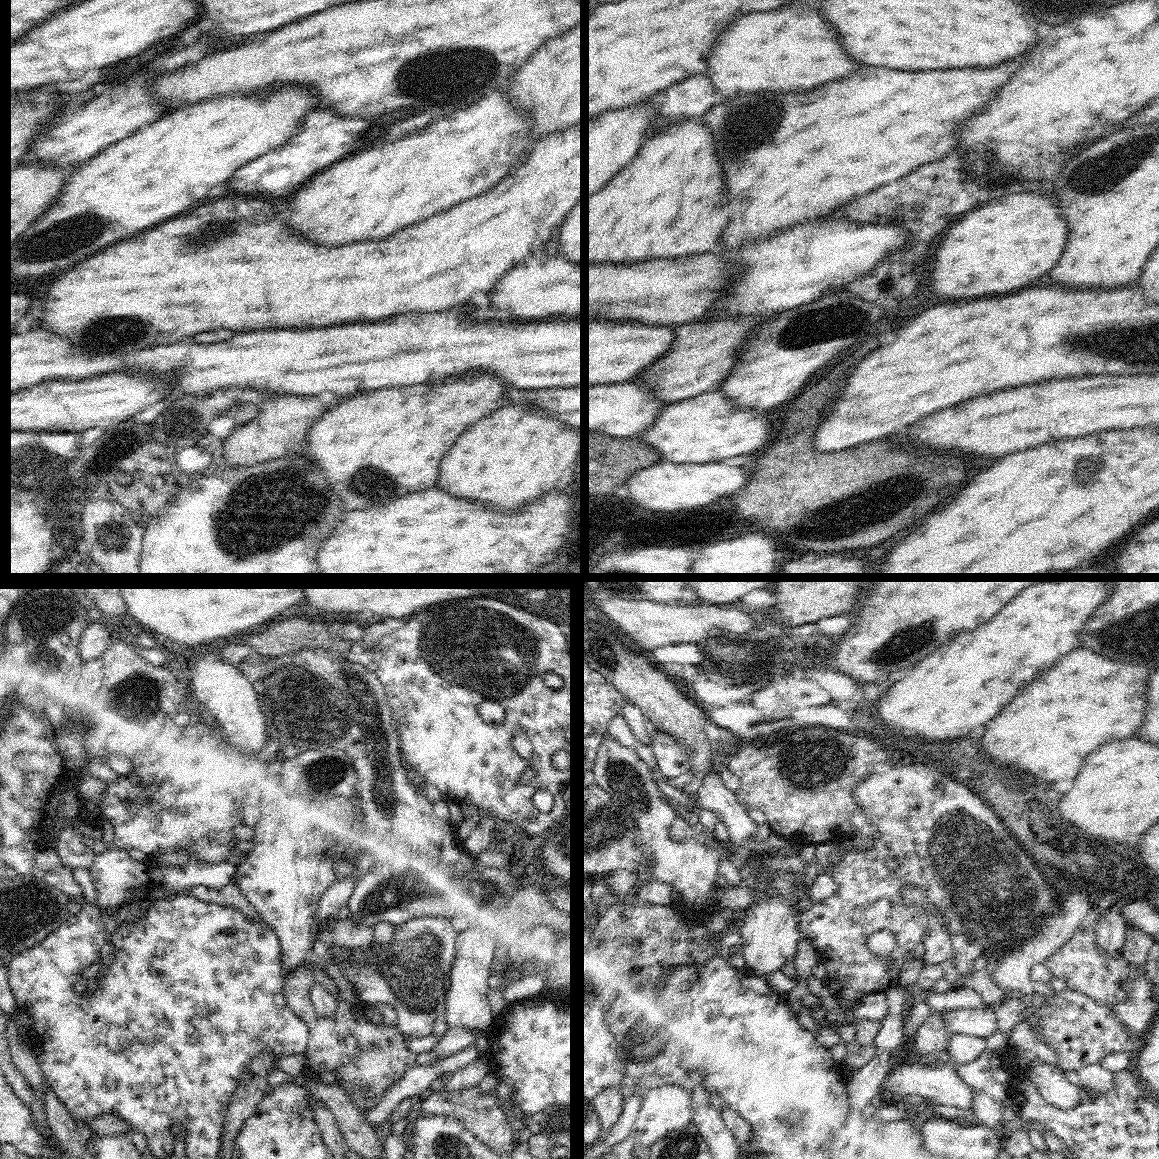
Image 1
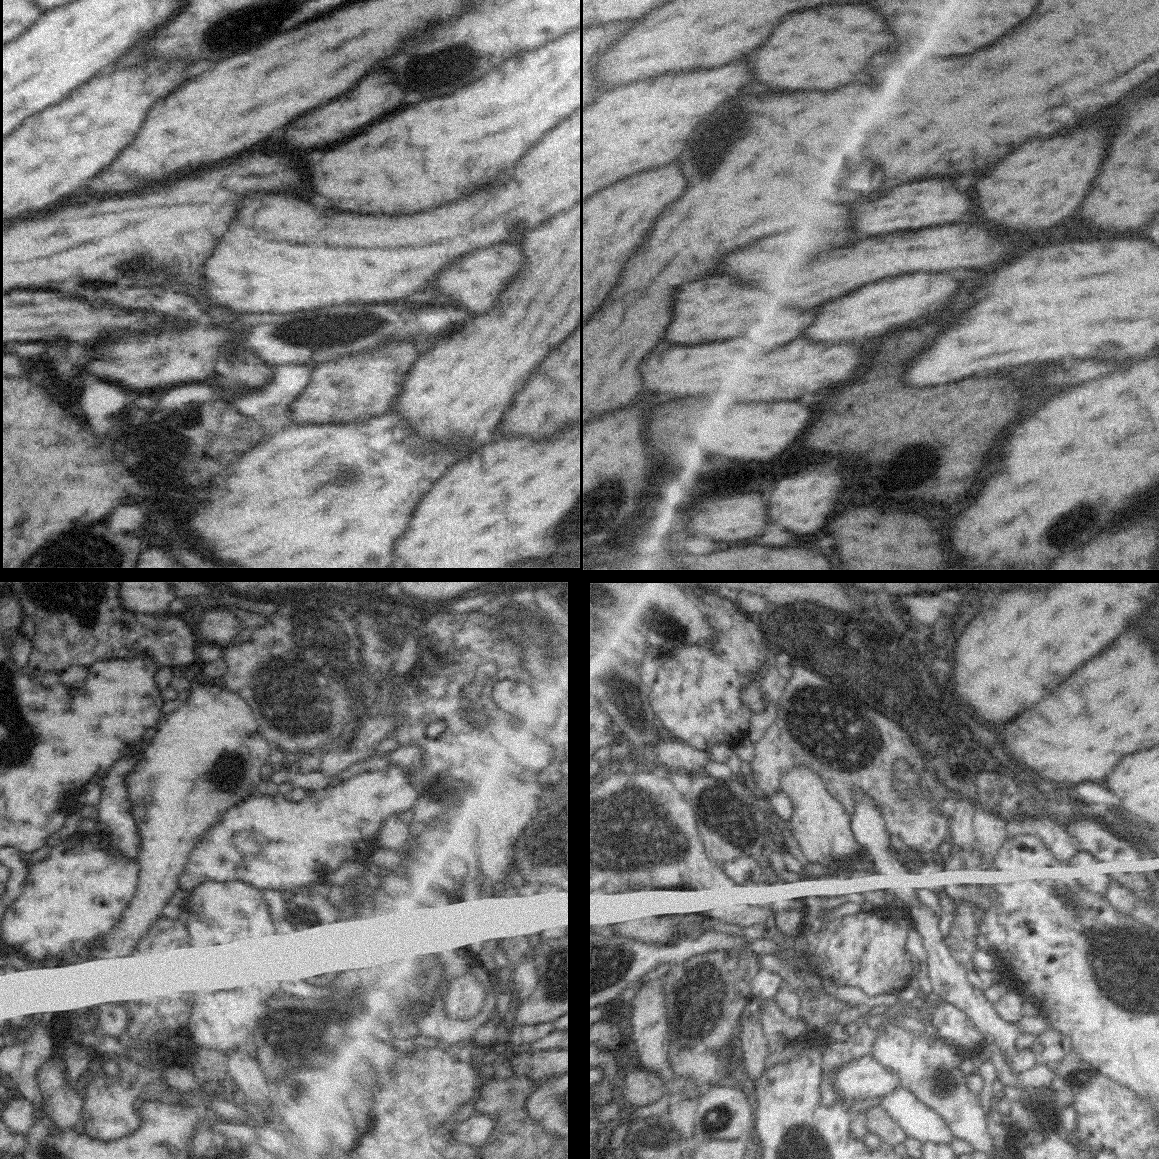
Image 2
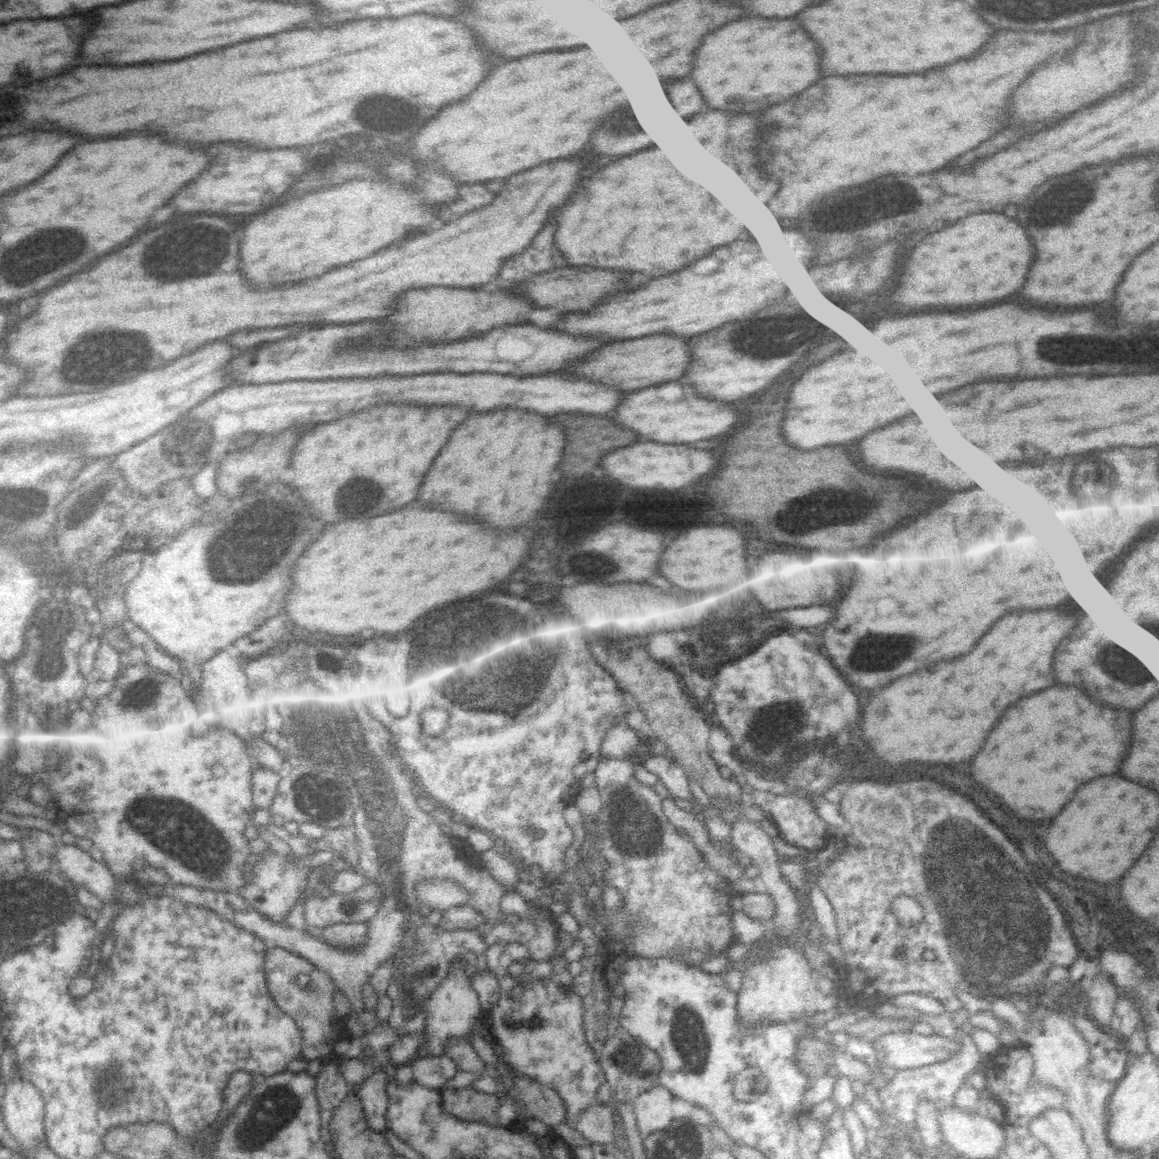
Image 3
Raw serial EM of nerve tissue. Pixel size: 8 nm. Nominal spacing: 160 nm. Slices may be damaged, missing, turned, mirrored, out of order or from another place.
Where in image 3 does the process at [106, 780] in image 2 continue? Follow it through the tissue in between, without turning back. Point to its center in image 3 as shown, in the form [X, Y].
[184, 1002]

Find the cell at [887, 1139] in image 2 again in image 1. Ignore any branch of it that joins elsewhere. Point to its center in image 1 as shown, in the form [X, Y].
[900, 1139]

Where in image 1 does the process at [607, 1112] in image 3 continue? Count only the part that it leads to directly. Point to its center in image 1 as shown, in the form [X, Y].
[610, 1104]

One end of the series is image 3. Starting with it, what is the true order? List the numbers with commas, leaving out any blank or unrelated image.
3, 1, 2

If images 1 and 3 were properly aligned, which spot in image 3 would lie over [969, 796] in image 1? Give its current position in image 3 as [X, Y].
[969, 813]

